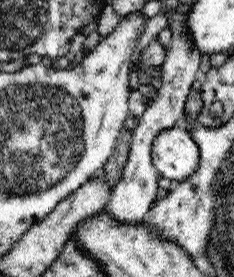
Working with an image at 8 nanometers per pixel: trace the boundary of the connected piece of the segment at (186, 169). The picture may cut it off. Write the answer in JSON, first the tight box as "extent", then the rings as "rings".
{"extent":[152,127,200,184],"rings":[[[171,127],[161,131],[152,145],[152,161],[161,177],[170,179],[174,184],[184,181],[198,169],[200,161],[199,147],[192,139],[191,132],[182,128]]]}

